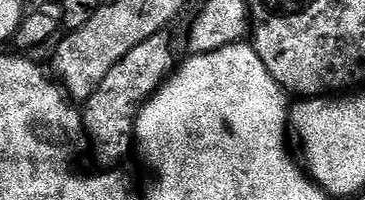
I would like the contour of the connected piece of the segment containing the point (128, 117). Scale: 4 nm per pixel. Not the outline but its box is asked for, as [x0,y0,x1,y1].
[82,30,177,170]

